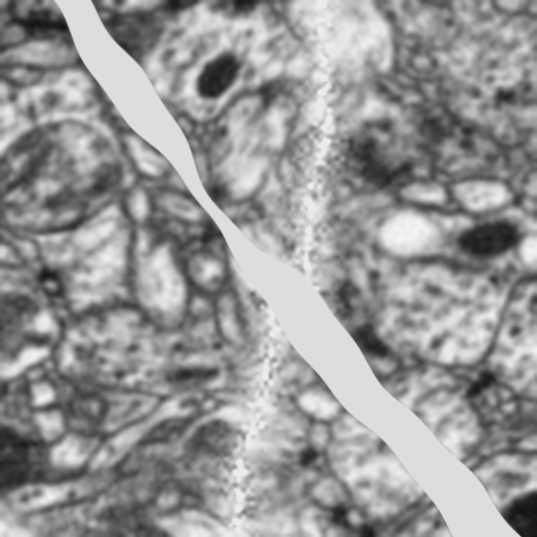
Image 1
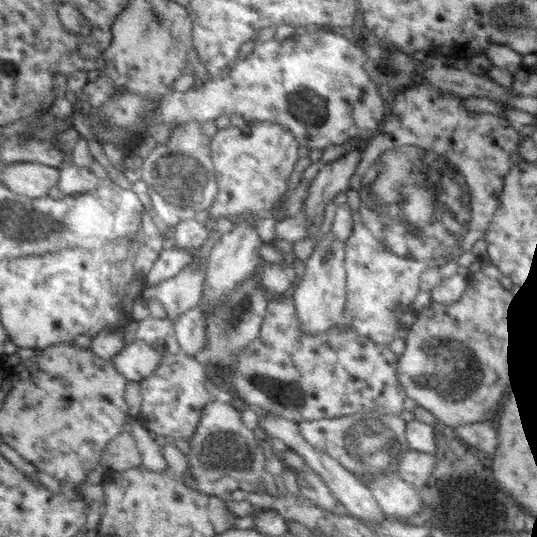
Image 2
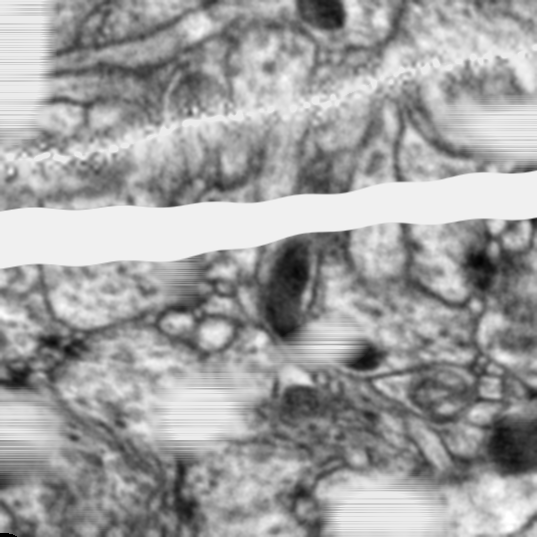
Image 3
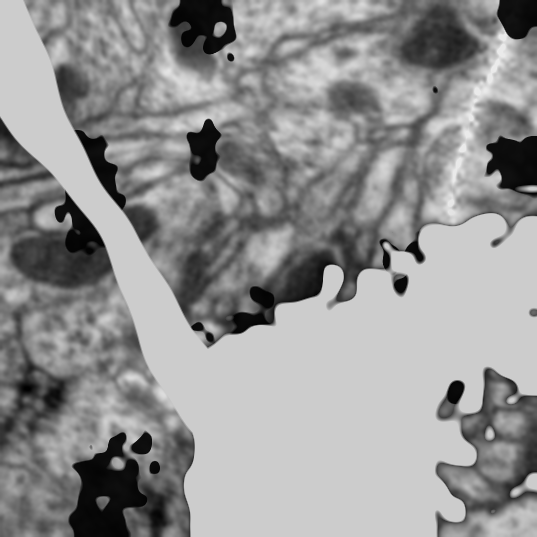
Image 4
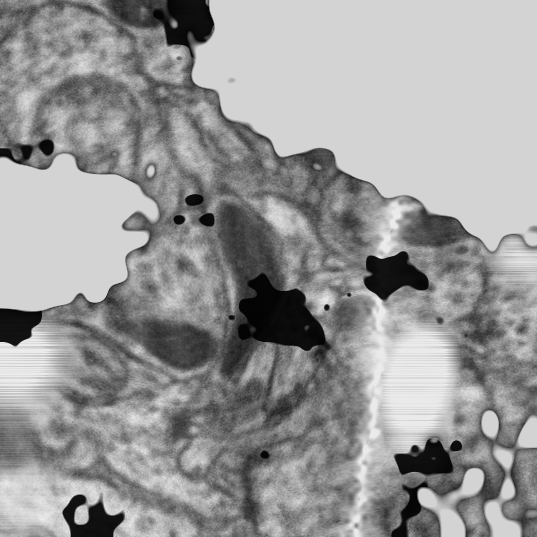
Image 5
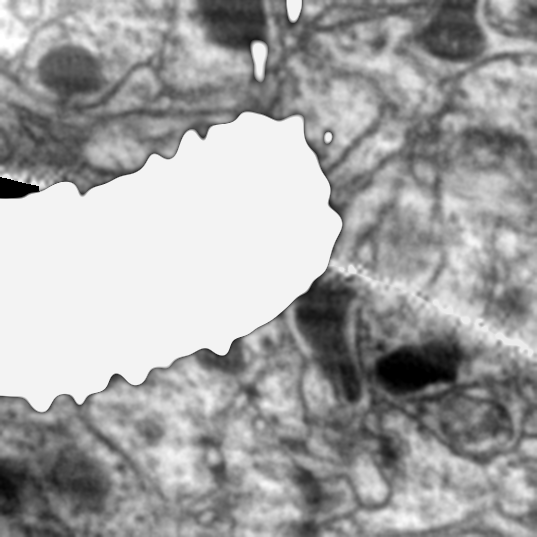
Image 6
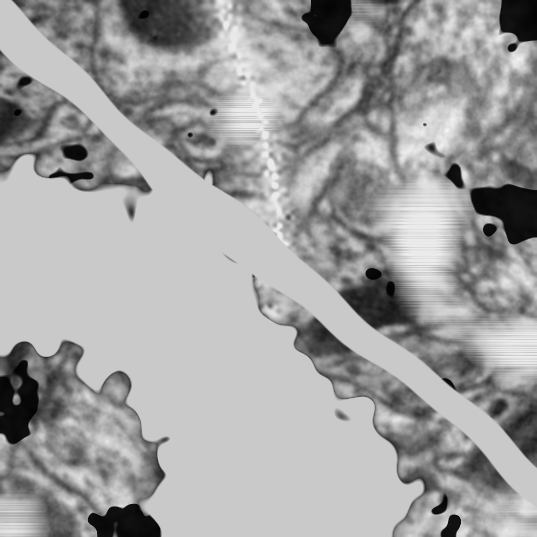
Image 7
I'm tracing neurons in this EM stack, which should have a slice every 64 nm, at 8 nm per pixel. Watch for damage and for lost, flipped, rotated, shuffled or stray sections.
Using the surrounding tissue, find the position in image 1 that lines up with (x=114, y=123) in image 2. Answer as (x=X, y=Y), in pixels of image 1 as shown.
(x=385, y=126)

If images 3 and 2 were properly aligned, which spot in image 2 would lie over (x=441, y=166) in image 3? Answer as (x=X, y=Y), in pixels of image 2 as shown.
(x=384, y=264)

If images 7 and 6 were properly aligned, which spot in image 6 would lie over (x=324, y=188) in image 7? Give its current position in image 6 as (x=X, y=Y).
(x=366, y=234)

